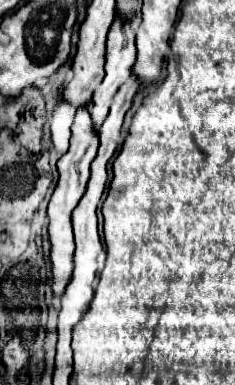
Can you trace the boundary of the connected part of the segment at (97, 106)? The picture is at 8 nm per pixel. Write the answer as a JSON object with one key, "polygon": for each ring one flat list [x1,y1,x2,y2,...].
{"polygon":[[115,16,115,22,107,36,107,64,105,64,105,78,97,86,93,94,91,104,91,118,95,122,95,128,103,124,103,118,109,112,111,100,119,86,127,80,127,74,131,74,131,68,135,64,137,48,135,48,135,32,131,26,133,18,119,18]]}

